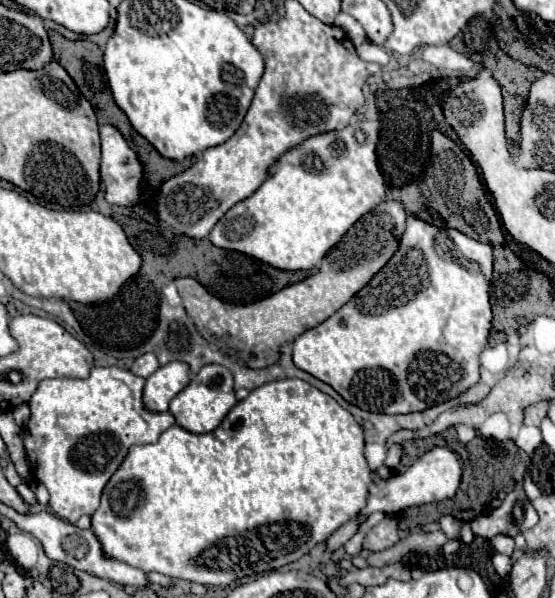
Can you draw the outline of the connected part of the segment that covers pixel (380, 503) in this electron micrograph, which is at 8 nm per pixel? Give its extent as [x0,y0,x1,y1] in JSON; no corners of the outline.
[360,447,462,515]

